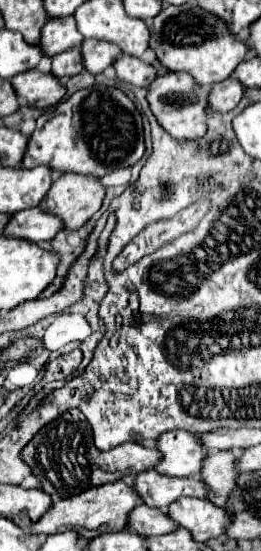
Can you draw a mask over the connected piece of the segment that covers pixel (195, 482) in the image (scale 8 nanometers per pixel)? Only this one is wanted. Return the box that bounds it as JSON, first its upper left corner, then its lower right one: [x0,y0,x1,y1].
[133,469,209,509]

